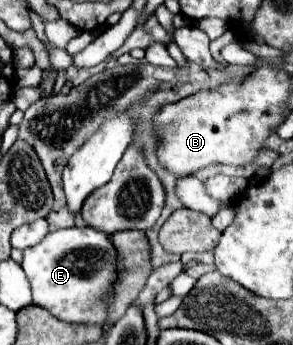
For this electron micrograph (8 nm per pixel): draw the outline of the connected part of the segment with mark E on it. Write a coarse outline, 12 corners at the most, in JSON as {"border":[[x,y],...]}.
{"border":[[49,232],[23,252],[33,304],[103,324],[119,280],[109,234]]}

